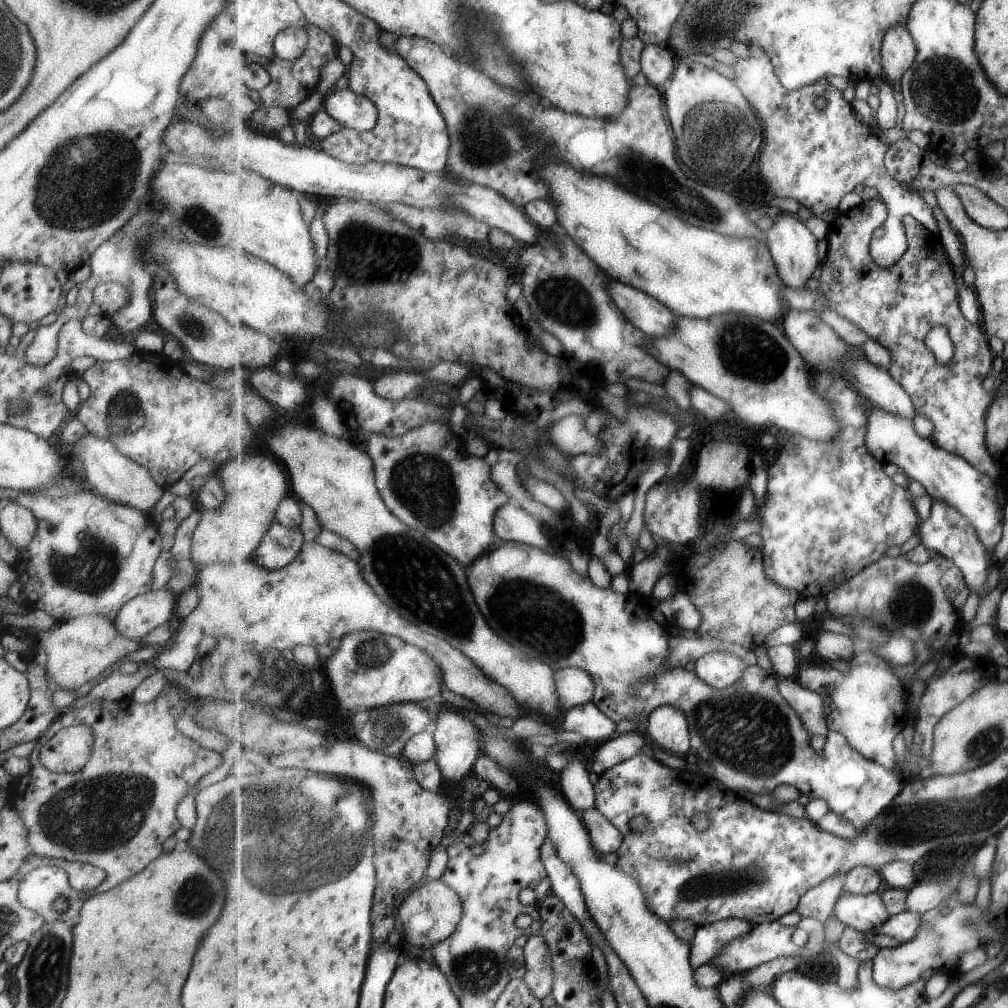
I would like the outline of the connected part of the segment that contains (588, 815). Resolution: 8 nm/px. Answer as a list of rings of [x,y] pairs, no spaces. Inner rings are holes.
[[[596,807],[583,812],[583,816],[595,848],[603,855],[620,853],[624,842],[622,827],[617,827],[613,822],[610,822],[609,818],[601,814]]]

